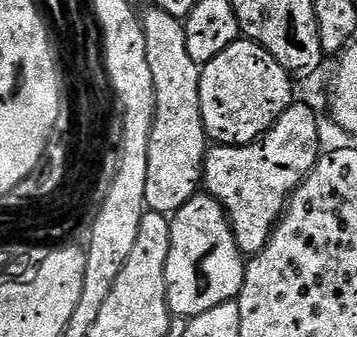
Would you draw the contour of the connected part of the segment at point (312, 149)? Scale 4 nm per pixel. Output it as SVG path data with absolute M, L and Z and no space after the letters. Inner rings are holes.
M299 100L292 101L291 107L281 112L279 117L263 137L256 142L244 146L212 145L207 151L207 159L203 161L202 185L206 193L212 194L223 205L227 219L231 225L233 236L239 245L239 251L245 256L260 254L271 238L271 233L279 225L292 194L309 176L309 172L319 163L319 118L311 106Z

